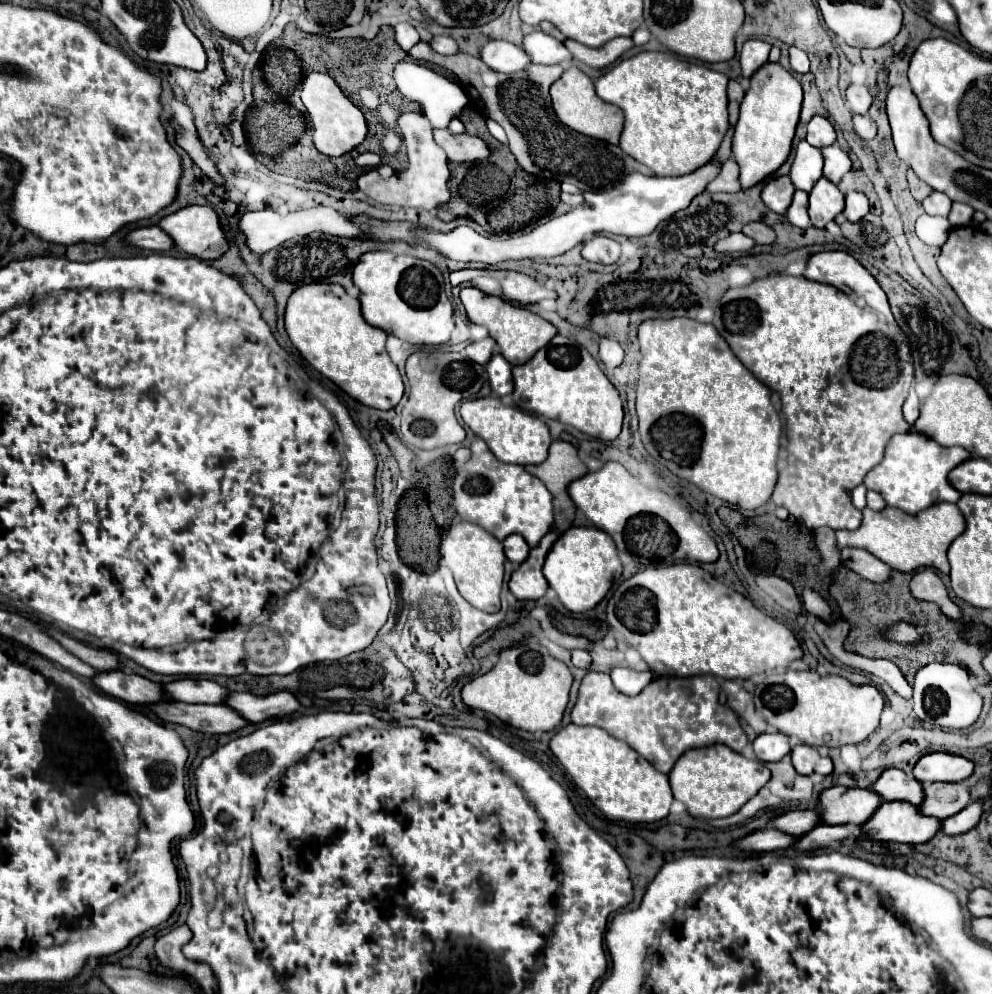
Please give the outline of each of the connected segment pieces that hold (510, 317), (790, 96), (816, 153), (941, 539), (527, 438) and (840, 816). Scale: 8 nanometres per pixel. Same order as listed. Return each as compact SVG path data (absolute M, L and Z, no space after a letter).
M466 287L466 289L460 291L460 299L462 299L464 307L466 307L468 319L472 323L488 327L490 337L496 339L496 343L500 347L500 353L508 359L510 365L526 363L528 359L534 357L534 353L538 349L542 349L556 335L556 327L552 323L548 323L546 319L542 319L540 315L536 315L536 313L532 313L528 309L516 307L516 305L512 305L512 303L500 299L500 297L486 295L480 289Z
M764 63L750 77L750 87L740 105L740 119L734 127L732 155L740 165L742 187L752 187L772 175L790 153L796 123L800 119L802 87L780 63Z
M800 141L796 147L796 157L790 167L790 179L796 189L802 189L810 193L812 185L820 179L822 175L822 155L820 149L814 149L810 143Z
M952 503L932 505L916 515L908 515L900 509L884 507L882 511L872 511L868 507L862 509L862 525L854 531L836 531L838 549L842 547L862 547L870 551L874 557L884 561L888 567L912 573L920 567L934 567L940 573L948 573L950 565L946 559L946 551L950 543L964 531L964 515Z
M482 397L482 399L472 399L464 401L460 405L460 415L462 421L486 441L490 451L504 463L516 463L516 465L532 465L532 463L542 463L548 455L548 447L552 443L548 425L526 411L520 411L512 405L502 403L500 399L492 397Z
M832 787L822 791L818 799L820 821L826 825L860 825L882 799L870 789L848 789L848 787Z

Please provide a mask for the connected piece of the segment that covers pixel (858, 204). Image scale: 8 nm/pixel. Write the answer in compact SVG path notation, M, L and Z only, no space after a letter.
M848 191L846 193L846 205L844 205L844 217L848 221L860 221L868 213L868 199L864 193L858 191Z

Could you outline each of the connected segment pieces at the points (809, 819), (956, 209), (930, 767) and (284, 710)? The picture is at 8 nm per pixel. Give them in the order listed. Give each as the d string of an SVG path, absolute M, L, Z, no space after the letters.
M788 811L788 813L774 817L768 823L770 829L778 829L778 831L788 833L792 837L800 837L816 825L818 825L818 813L816 811Z
M954 201L948 219L950 219L952 227L966 227L970 223L970 219L972 219L972 213L974 213L974 209L970 205Z
M930 753L920 757L912 773L914 773L914 779L924 785L936 783L936 781L958 783L970 777L972 769L974 769L974 763L964 757L950 755L950 753Z
M278 691L266 697L258 697L252 693L230 693L228 705L236 709L250 723L262 723L268 719L282 719L300 709L300 701L288 693Z

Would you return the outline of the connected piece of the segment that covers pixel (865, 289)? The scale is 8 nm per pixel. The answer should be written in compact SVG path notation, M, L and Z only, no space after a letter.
M822 251L822 253L812 255L810 261L808 261L808 267L806 267L806 271L804 271L804 277L812 279L812 281L818 281L818 283L834 285L836 289L844 291L844 293L850 295L850 297L862 297L868 307L872 307L872 309L876 309L878 313L884 313L886 317L890 317L890 305L888 305L888 299L886 299L886 293L882 291L882 287L880 287L878 281L876 281L852 255L848 255L846 251Z

